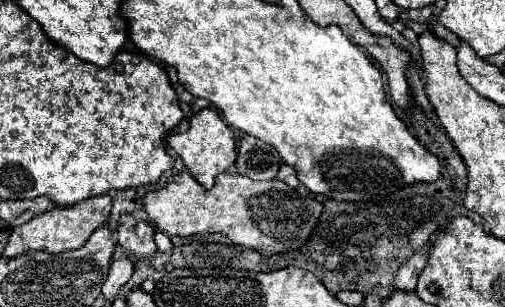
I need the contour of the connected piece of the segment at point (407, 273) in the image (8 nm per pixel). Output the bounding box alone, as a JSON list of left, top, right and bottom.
[395,250,429,290]

